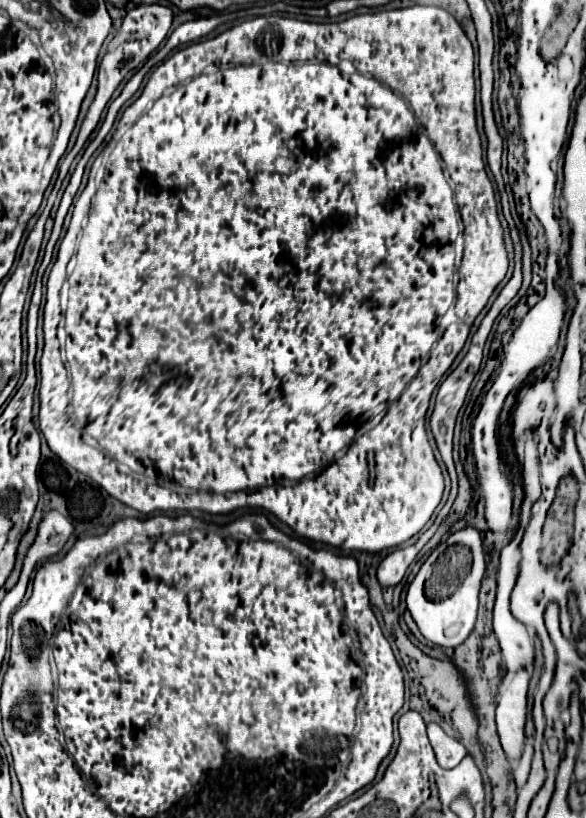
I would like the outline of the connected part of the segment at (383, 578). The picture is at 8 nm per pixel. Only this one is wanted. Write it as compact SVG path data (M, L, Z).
M438 523L428 529L414 545L408 545L406 549L396 549L392 551L378 567L378 581L382 587L394 587L402 581L402 577L406 575L406 569L410 567L410 563L414 561L414 557L418 555L418 551L428 543L428 539L434 535Z

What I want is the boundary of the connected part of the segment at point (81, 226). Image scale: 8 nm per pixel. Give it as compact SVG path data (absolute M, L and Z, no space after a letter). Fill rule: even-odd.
M416 5L398 11L358 15L342 23L308 23L280 15L256 17L224 31L216 39L192 43L164 61L152 73L142 97L123 112L110 142L96 157L87 186L73 204L70 225L48 277L43 313L44 348L40 360L38 417L40 431L42 427L50 427L46 429L44 437L52 452L80 473L90 475L114 499L134 507L140 513L170 509L230 513L236 507L262 507L264 511L272 511L274 507L274 515L282 517L282 521L288 523L298 537L322 542L342 551L358 549L378 553L416 535L428 523L444 493L442 467L434 457L424 427L432 391L442 381L456 355L462 351L474 319L486 307L494 289L508 271L504 229L498 217L494 187L488 179L482 159L474 97L476 85L472 43L458 21L438 7ZM302 65L306 67L304 71L308 71L308 75L304 73L302 77L294 77L294 69L298 71ZM290 67L292 85L296 83L296 95L300 97L296 99L300 103L298 107L304 107L304 111L300 109L296 113L308 113L306 117L318 119L330 117L334 123L290 123ZM458 213L466 225L464 257L457 285L458 319L450 325L450 329L446 329L442 339L436 341L436 319L442 317L454 303L455 241L458 236L462 236ZM434 257L446 257L446 261L454 265L452 287L444 289L440 285L442 279ZM428 353L430 359L424 365L420 359L426 359ZM378 413L386 415L369 433L370 439L367 439L376 453L376 485L362 485L356 477L356 465L360 465L362 471L364 459L364 465L368 467L366 457L348 459L344 455L336 461L334 457L354 441L360 425Z

